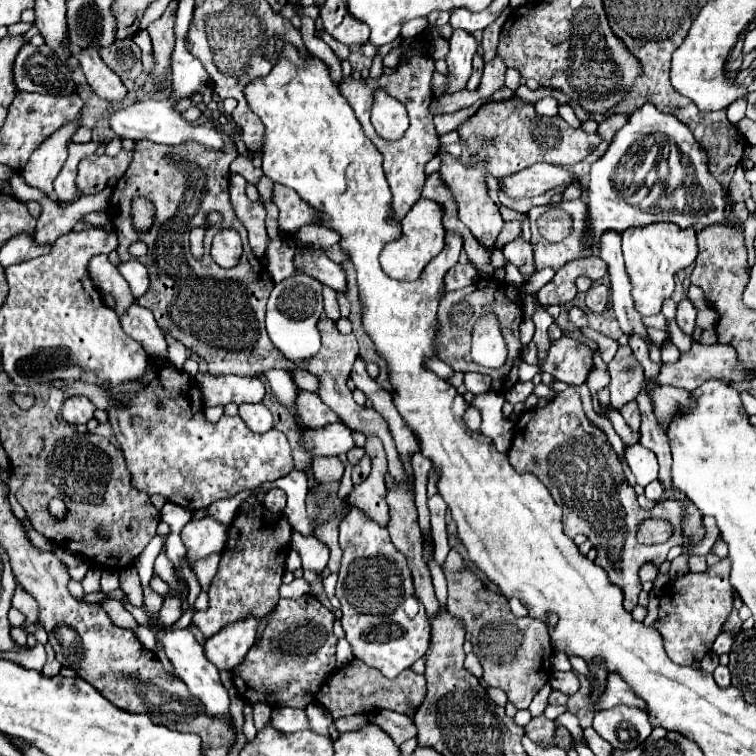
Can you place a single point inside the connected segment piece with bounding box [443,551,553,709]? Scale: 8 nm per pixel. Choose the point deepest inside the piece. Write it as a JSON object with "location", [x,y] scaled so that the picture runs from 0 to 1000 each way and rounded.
{"location":[681,865]}

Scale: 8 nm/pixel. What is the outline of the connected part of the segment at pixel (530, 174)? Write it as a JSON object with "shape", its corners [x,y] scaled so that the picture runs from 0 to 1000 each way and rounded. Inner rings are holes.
{"shape":[[[710,216],[705,221],[697,221],[694,226],[668,234],[665,250],[671,253],[673,261],[689,263],[689,261],[710,261],[721,253],[745,250],[761,242],[769,242],[769,237],[761,234],[750,221]]]}

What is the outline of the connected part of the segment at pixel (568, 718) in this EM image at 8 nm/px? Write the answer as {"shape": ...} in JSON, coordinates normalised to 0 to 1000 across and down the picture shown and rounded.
{"shape":[[[753,940],[742,943],[742,946],[737,948],[737,956],[739,956],[739,959],[745,959],[745,962],[747,962],[755,972],[761,972],[761,975],[769,975],[769,972],[771,972],[771,964],[769,964],[769,959],[766,959],[763,948],[761,948],[758,943],[753,943]]]}

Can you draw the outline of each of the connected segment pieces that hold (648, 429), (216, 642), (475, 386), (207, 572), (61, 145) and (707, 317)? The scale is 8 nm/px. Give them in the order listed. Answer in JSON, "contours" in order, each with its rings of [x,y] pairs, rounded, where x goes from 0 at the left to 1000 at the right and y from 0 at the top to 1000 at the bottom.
{"contours":[[[[848,517],[840,525],[845,544],[848,544],[848,581],[845,586],[856,594],[861,594],[869,607],[872,607],[872,636],[877,642],[880,649],[890,649],[890,639],[888,639],[888,591],[885,591],[885,581],[882,573],[872,565],[872,557],[864,549],[864,538],[861,538],[861,528],[856,517]]],[[[327,813],[308,827],[295,829],[290,837],[271,848],[274,872],[287,880],[287,885],[306,888],[311,885],[337,848],[343,819],[337,813]]],[[[615,493],[615,512],[626,522],[639,522],[649,517],[649,501],[644,501],[644,496],[636,493]]],[[[284,731],[284,734],[276,734],[276,737],[266,739],[266,742],[261,742],[261,747],[255,750],[269,779],[274,779],[279,774],[282,761],[287,758],[287,747],[290,747],[290,734]]],[[[102,160],[86,163],[44,200],[41,210],[36,213],[36,221],[30,224],[30,234],[38,245],[52,247],[62,258],[70,255],[70,239],[78,231],[83,216],[89,213],[89,192],[94,189],[94,181],[102,171]]],[[[946,409],[925,411],[922,417],[922,433],[927,435],[946,435],[946,427],[951,425],[951,417],[946,417]]]]}

